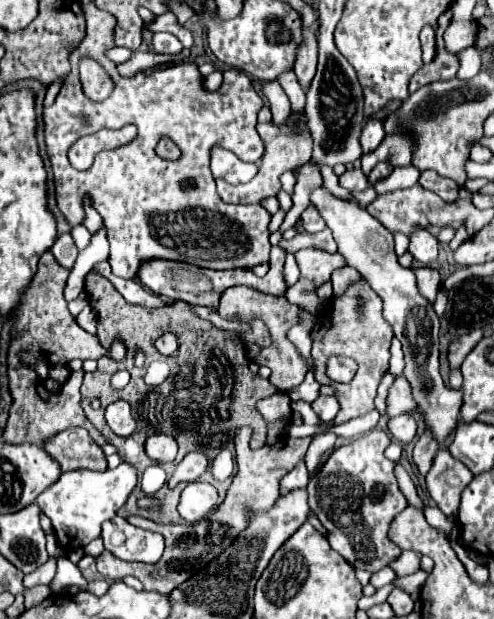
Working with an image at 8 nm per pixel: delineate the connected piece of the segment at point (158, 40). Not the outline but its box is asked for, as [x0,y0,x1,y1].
[153,32,183,54]

